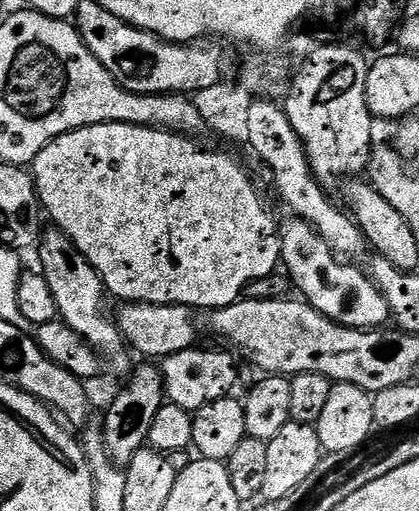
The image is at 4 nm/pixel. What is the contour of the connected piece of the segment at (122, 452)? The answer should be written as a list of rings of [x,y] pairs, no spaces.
[[[143,362],[126,377],[127,385],[115,396],[115,401],[107,408],[101,418],[104,434],[104,449],[119,468],[126,470],[129,462],[133,462],[133,454],[137,450],[148,447],[149,426],[153,426],[153,418],[157,418],[157,410],[165,403],[163,394],[163,373],[151,362]]]

